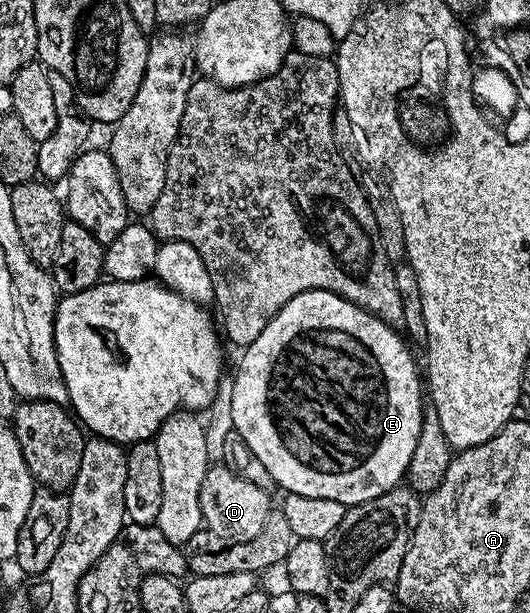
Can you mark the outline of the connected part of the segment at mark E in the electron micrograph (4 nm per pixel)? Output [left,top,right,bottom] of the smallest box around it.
[229,290,423,506]

